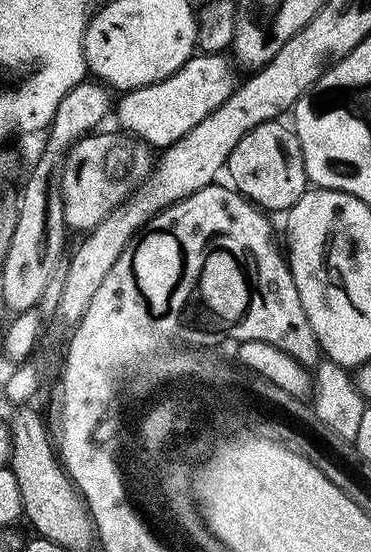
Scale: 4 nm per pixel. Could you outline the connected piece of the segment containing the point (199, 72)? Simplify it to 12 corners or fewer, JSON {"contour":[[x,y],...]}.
{"contour":[[195,54],[121,93],[117,127],[163,150],[236,89],[231,57]]}

